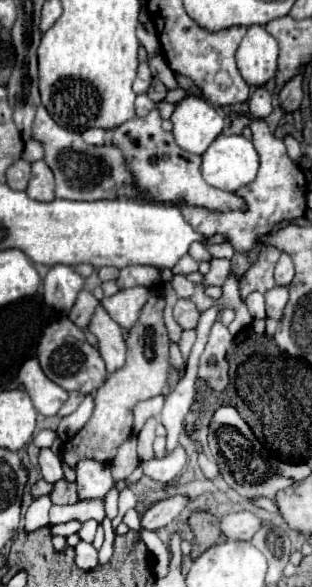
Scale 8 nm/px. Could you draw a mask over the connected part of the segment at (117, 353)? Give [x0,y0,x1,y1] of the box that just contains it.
[88,305,126,373]

